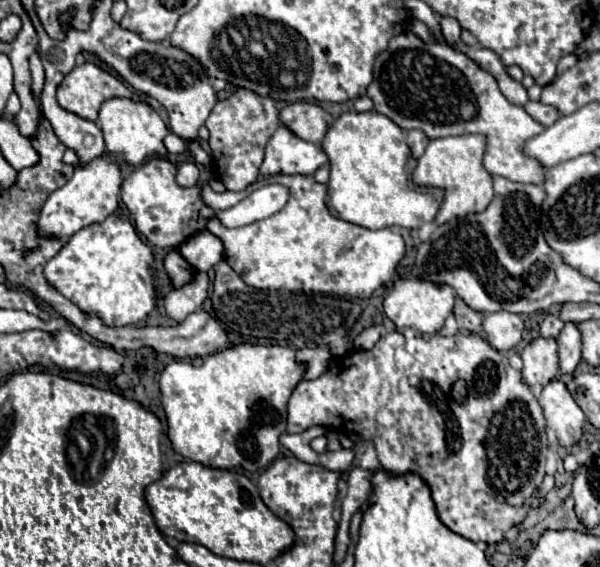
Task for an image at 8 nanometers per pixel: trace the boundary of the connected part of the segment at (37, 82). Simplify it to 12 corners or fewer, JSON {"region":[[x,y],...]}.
{"region":[[31,54],[33,92],[39,96],[45,72],[39,54]]}

